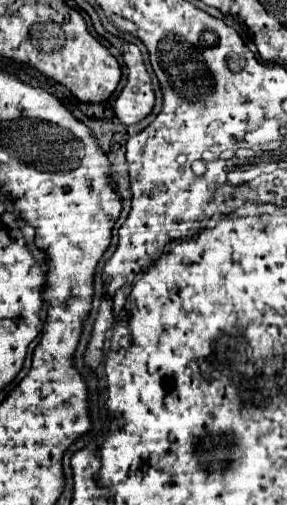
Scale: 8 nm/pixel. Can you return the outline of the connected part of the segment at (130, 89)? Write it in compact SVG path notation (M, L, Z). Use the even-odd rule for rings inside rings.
M128 44L128 48L122 50L122 56L128 68L128 82L116 98L114 112L124 126L132 126L152 112L154 90L140 50L134 44Z

